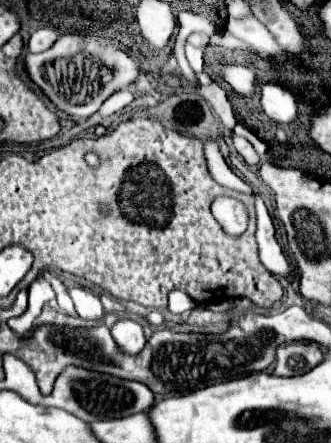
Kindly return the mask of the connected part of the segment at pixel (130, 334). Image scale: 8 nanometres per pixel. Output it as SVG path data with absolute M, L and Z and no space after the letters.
M118 320L112 326L112 337L122 352L129 355L136 355L142 351L146 344L144 330L134 320Z

